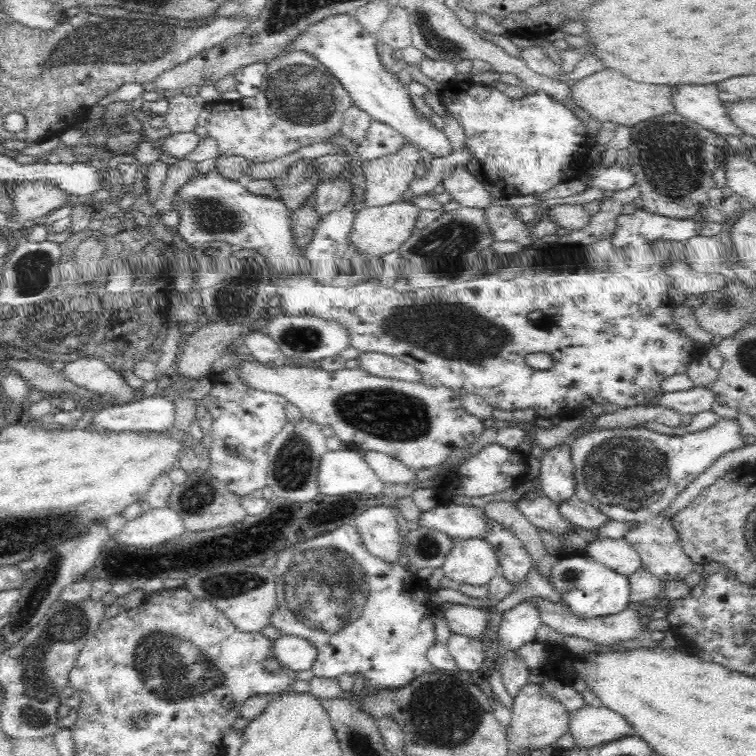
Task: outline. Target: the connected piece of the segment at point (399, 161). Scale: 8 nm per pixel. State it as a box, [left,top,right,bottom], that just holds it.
[363,142,420,207]

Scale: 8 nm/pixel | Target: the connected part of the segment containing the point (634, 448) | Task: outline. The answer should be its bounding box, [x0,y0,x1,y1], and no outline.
[569,418,745,582]

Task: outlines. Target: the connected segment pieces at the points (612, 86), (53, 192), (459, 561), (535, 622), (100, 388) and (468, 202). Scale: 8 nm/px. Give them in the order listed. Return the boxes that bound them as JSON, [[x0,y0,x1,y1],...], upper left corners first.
[[570,69,674,128],[8,179,68,224],[444,537,500,586],[498,601,543,651],[62,358,136,404],[441,168,493,208]]

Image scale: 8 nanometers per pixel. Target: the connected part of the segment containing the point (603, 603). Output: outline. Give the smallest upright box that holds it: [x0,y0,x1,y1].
[548,550,631,618]

